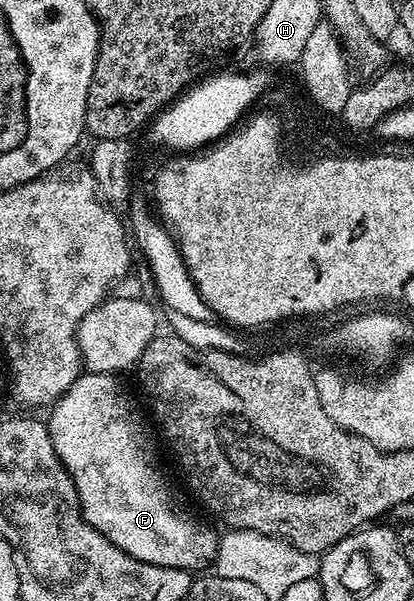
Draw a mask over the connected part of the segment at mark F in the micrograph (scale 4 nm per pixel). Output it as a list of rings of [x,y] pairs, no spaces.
[[[83,371],[76,382],[49,409],[48,427],[52,446],[68,470],[78,495],[82,518],[108,542],[120,546],[124,554],[140,562],[165,568],[179,568],[191,574],[209,569],[217,558],[219,533],[214,533],[184,501],[178,500],[172,485],[162,473],[162,464],[154,453],[154,440],[146,436],[146,424],[132,397],[126,393],[117,375]]]

